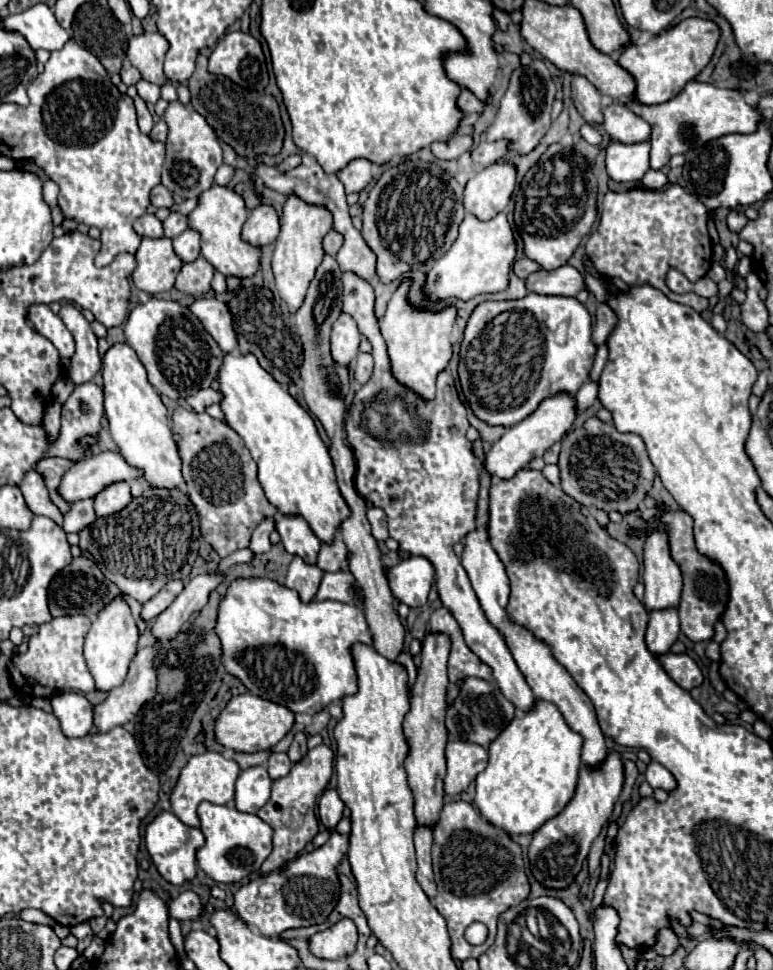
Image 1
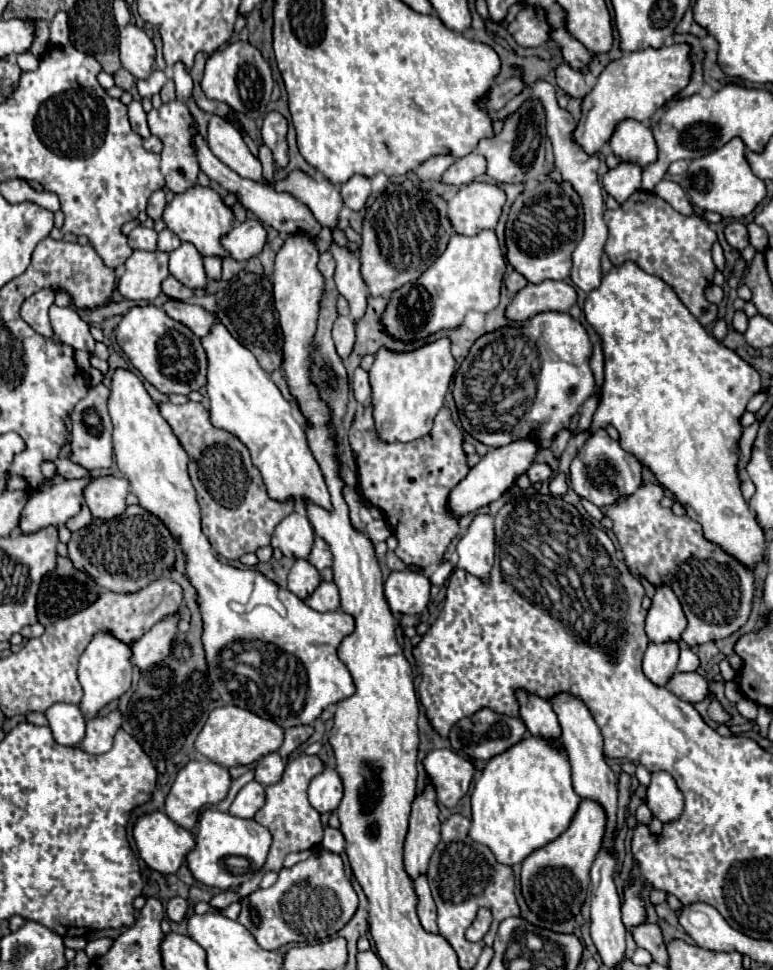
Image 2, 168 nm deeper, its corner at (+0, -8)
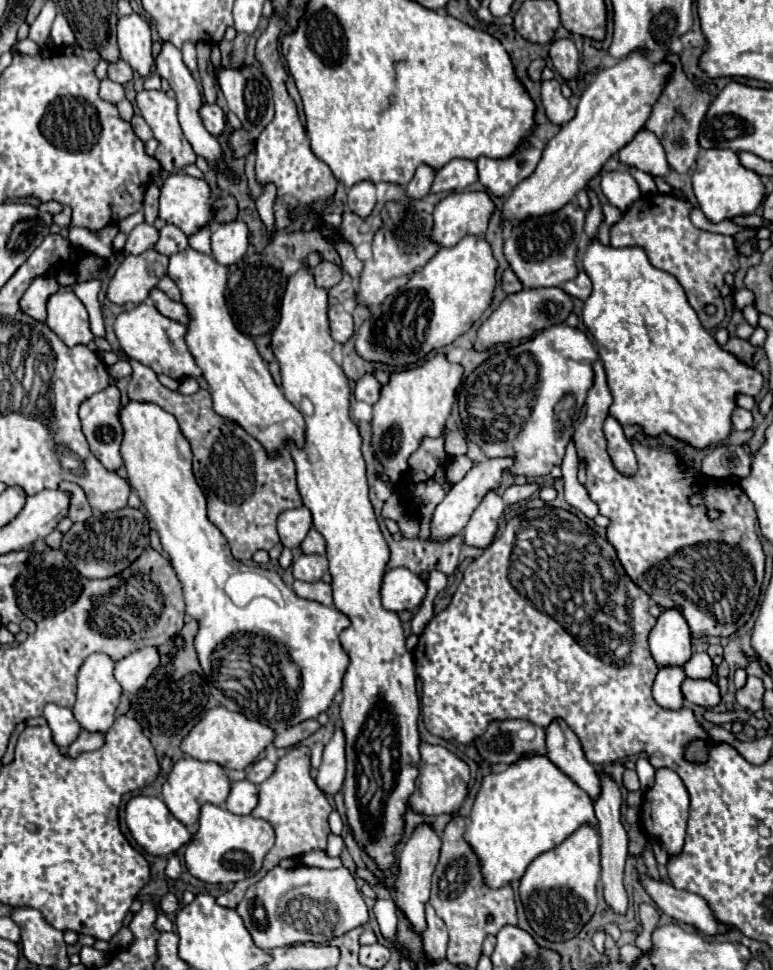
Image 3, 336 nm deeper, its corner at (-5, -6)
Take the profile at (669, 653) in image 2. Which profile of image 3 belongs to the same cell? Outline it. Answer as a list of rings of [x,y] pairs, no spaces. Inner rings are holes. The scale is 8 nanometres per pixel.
[[[660,666],[654,680],[654,700],[664,708],[682,708],[684,698],[680,692],[680,684],[686,678],[680,666]]]

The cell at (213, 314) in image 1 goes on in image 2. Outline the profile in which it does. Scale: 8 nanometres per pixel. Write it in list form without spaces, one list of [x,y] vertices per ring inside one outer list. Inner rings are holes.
[[[167,300],[161,308],[165,310],[165,314],[169,318],[185,324],[195,336],[205,336],[215,322],[215,316],[209,314],[205,308],[193,306],[193,304],[187,304],[187,302]]]

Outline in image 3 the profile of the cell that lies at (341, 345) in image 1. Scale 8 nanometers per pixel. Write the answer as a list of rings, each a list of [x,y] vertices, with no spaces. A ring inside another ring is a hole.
[[[342,304],[332,306],[328,310],[328,320],[330,320],[330,330],[332,330],[332,338],[340,344],[346,344],[352,334],[354,334],[354,320],[350,316],[350,312],[344,310]]]

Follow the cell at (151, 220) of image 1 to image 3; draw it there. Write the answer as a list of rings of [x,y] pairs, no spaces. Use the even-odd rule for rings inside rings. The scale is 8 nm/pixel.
[[[138,224],[130,234],[128,234],[128,240],[126,240],[126,246],[124,246],[124,252],[126,254],[142,254],[150,248],[154,248],[158,242],[158,230],[150,224]]]

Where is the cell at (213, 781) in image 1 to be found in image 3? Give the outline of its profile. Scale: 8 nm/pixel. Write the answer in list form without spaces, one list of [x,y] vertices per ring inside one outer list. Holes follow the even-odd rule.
[[[194,758],[178,760],[178,764],[174,764],[166,784],[162,786],[162,796],[164,796],[168,810],[188,828],[196,826],[200,806],[204,806],[204,804],[222,806],[224,800],[228,798],[228,794],[230,794],[230,780],[228,780],[224,768],[220,764],[200,762],[200,760],[194,760]]]

